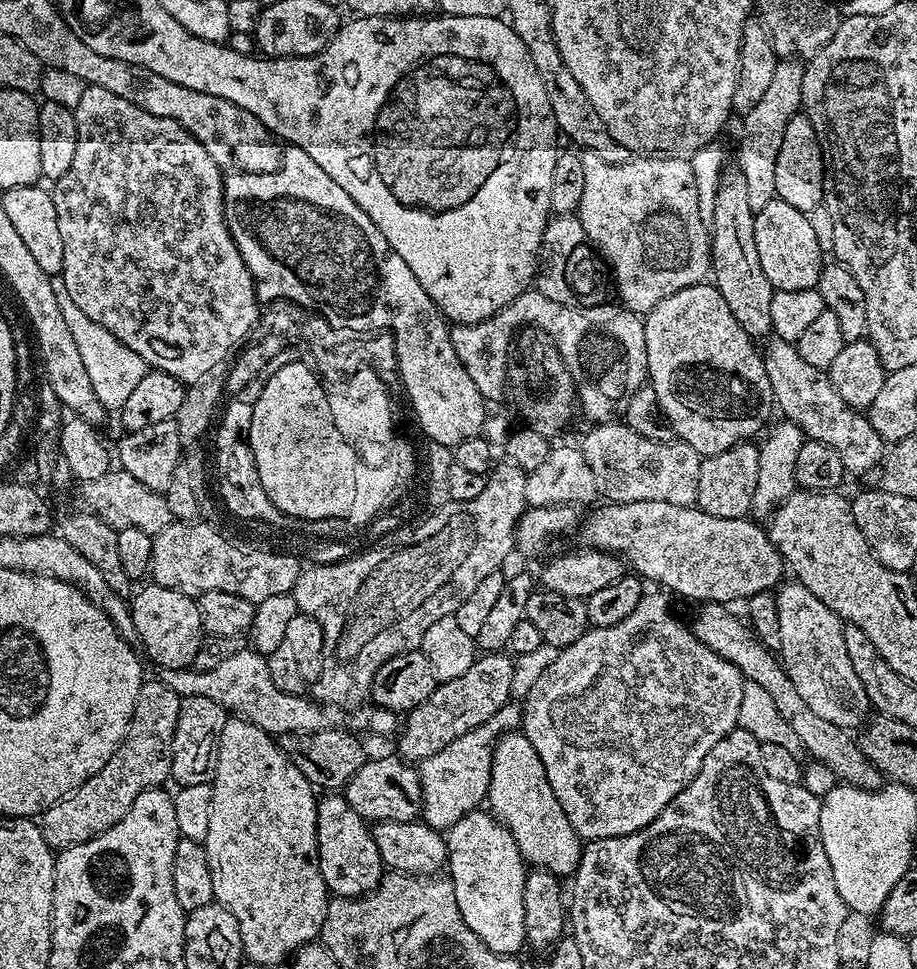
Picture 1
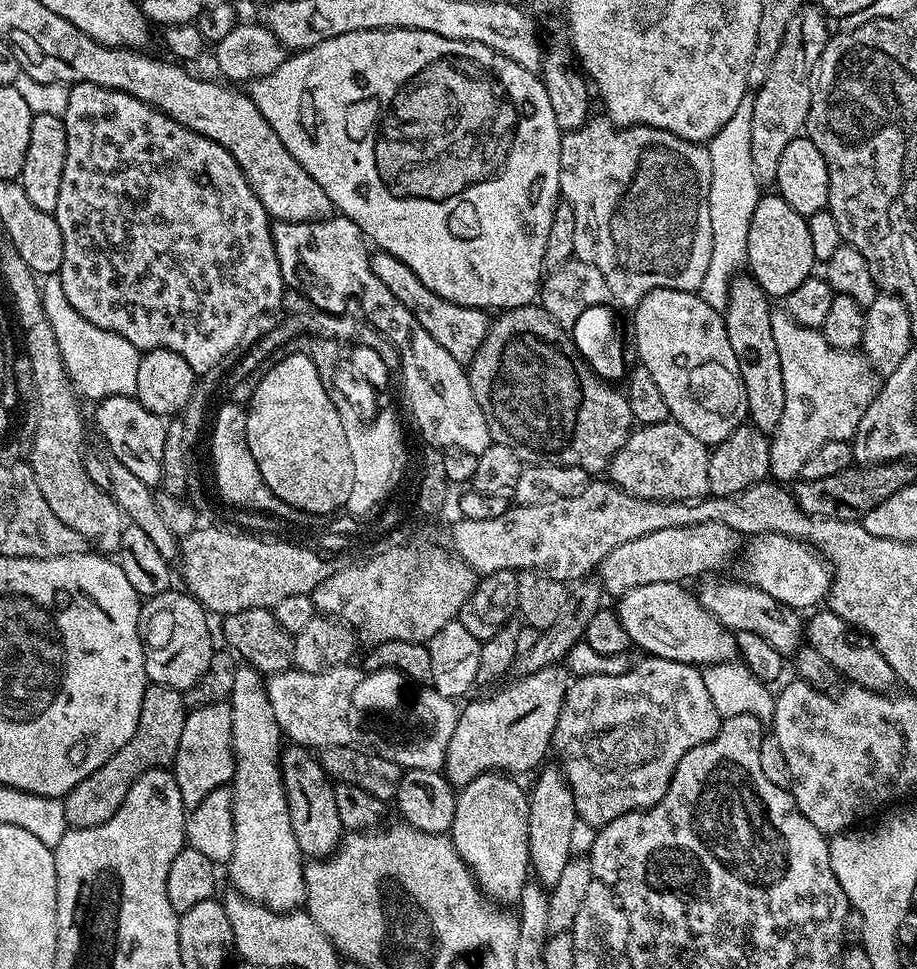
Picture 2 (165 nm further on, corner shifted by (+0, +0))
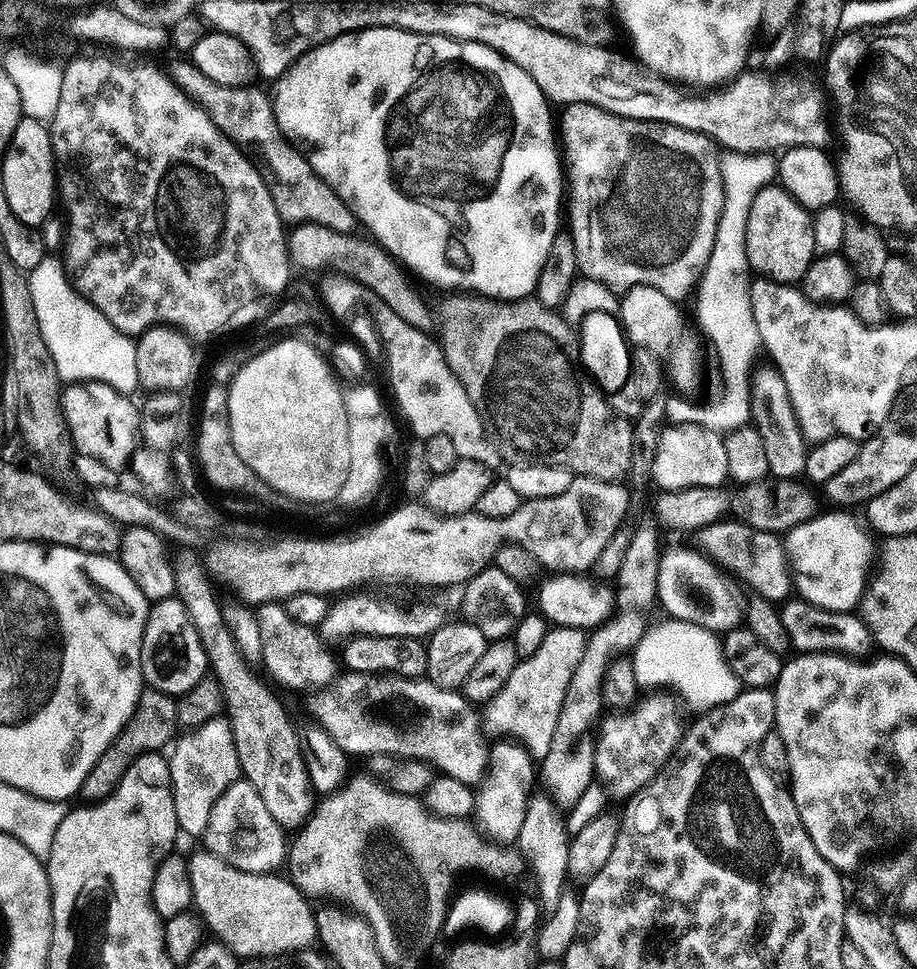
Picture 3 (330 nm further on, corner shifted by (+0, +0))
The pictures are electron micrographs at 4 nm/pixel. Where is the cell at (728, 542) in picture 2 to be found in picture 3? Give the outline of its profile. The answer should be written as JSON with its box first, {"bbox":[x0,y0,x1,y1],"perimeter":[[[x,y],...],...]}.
{"bbox":[699,518,794,602],"perimeter":[[[725,518],[700,529],[699,547],[725,573],[733,572],[755,595],[773,602],[783,602],[793,595],[794,577],[788,563],[788,551],[777,534],[752,529],[734,518]]]}

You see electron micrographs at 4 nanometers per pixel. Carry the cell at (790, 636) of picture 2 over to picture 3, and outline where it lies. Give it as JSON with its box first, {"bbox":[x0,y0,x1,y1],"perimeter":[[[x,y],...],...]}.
{"bbox":[656,547,741,634],"perimeter":[[[665,547],[661,551],[656,578],[658,604],[668,611],[665,613],[671,619],[690,622],[717,634],[741,627],[741,609],[736,609],[736,598],[729,592],[727,582],[720,578],[717,565],[707,555],[693,548]]]}

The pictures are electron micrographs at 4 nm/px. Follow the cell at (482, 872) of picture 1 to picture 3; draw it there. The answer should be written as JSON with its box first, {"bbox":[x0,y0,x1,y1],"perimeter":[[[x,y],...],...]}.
{"bbox":[474,738,538,844],"perimeter":[[[500,738],[495,742],[488,749],[490,779],[479,787],[474,816],[486,836],[500,844],[512,844],[520,838],[528,799],[534,794],[532,783],[538,780],[538,764],[520,741]]]}

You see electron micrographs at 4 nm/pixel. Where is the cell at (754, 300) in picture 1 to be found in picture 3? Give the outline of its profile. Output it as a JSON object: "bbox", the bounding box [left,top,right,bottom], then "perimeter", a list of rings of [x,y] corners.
{"bbox":[751,367,810,481],"perimeter":[[[771,367],[768,368],[755,371],[751,379],[751,423],[758,430],[758,434],[762,434],[762,446],[766,449],[766,466],[769,473],[773,477],[776,475],[777,481],[795,481],[804,476],[810,444],[802,434],[782,374]]]}

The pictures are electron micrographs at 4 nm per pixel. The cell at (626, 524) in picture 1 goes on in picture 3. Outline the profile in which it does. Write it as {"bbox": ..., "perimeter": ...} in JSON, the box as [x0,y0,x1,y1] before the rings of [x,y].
{"bbox":[783,510,878,612],"perimeter":[[[832,510],[813,514],[808,520],[794,526],[783,537],[784,548],[788,551],[788,563],[794,577],[794,588],[799,599],[809,600],[814,606],[834,610],[835,612],[850,612],[864,599],[864,590],[870,583],[870,573],[874,568],[874,557],[878,548],[872,539],[873,533],[863,523],[860,524],[848,510]]]}

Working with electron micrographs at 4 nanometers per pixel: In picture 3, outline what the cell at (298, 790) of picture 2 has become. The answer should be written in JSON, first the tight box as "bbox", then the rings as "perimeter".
{"bbox":[174,551,314,830],"perimeter":[[[177,551],[174,563],[175,599],[186,606],[186,614],[190,614],[194,630],[198,630],[198,642],[202,642],[202,650],[206,650],[211,679],[220,683],[224,699],[223,711],[234,734],[234,746],[238,750],[243,779],[251,782],[254,790],[258,790],[262,803],[266,810],[270,810],[274,822],[281,824],[285,830],[299,829],[311,815],[314,793],[308,777],[306,758],[298,741],[298,732],[292,729],[279,698],[256,677],[256,672],[252,669],[255,667],[238,650],[238,642],[234,642],[234,634],[230,634],[226,618],[222,618],[222,602],[212,590],[213,581],[201,553]]]}

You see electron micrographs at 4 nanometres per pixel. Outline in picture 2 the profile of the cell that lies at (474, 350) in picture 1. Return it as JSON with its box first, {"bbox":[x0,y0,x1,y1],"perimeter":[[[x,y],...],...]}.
{"bbox":[369,251,490,365],"perimeter":[[[375,251],[369,260],[375,276],[382,279],[383,285],[414,314],[426,334],[429,334],[434,342],[445,347],[455,361],[467,365],[488,333],[490,318],[487,311],[481,308],[458,306],[457,303],[434,294],[401,259],[394,258],[388,252]]]}

